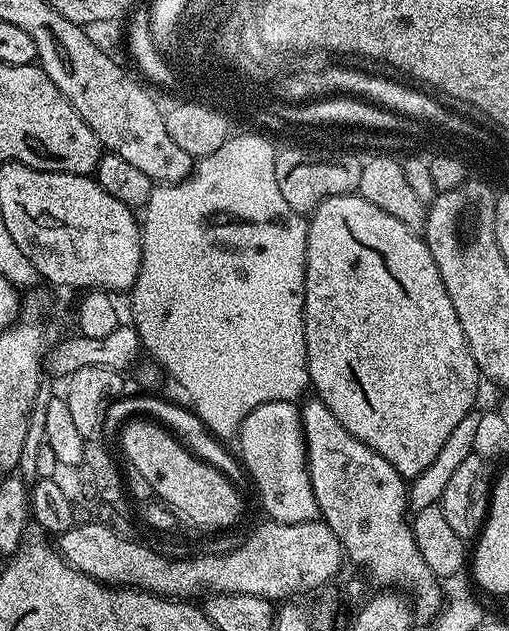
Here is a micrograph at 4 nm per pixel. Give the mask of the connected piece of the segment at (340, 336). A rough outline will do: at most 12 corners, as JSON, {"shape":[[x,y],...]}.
{"shape":[[305,234],[312,392],[402,477],[483,381],[424,236]]}

